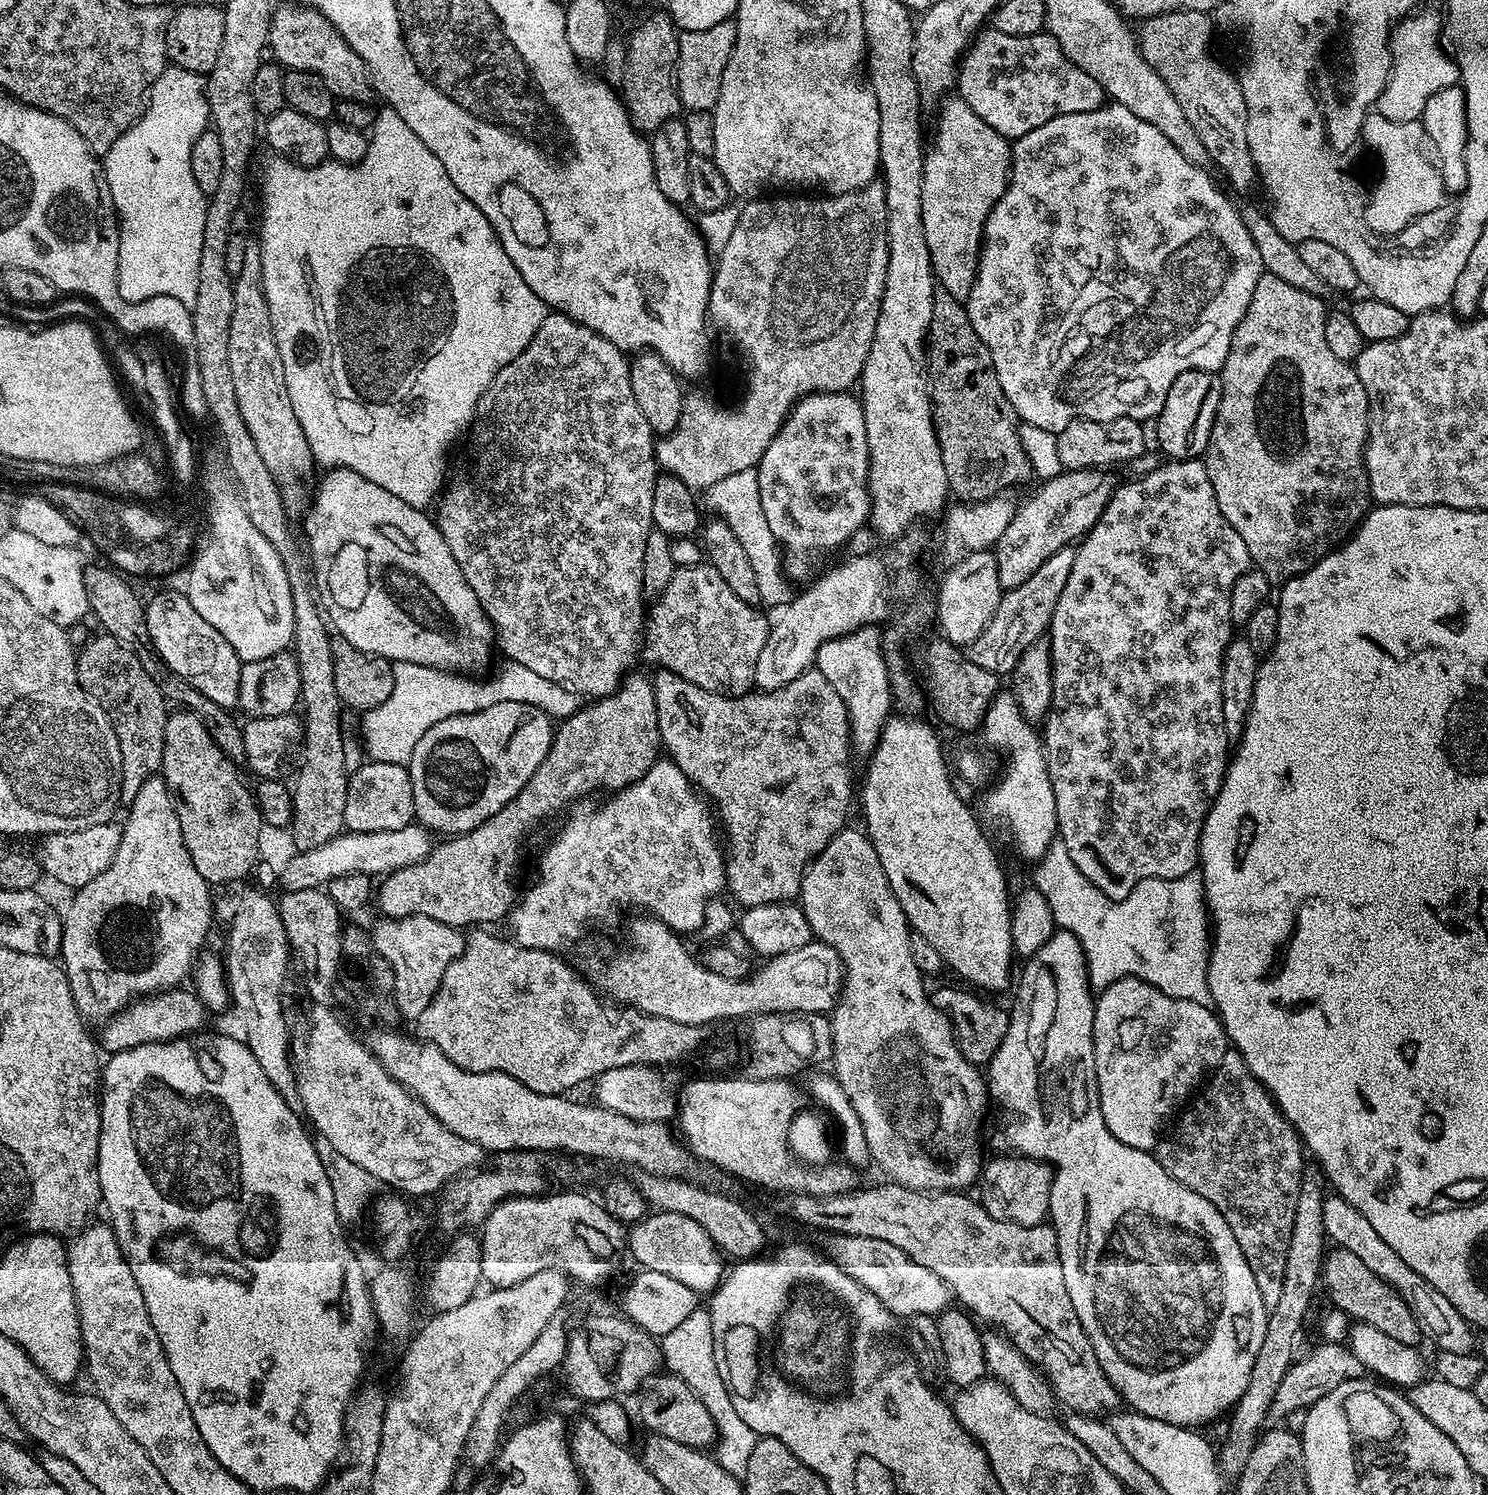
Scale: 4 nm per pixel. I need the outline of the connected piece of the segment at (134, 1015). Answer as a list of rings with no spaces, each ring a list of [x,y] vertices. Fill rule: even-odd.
[[[177,986],[162,992],[153,992],[147,998],[140,998],[129,1004],[123,1012],[116,1013],[103,1025],[103,1051],[111,1054],[139,1044],[159,1044],[165,1040],[179,1040],[199,1033],[203,1029],[200,1027],[204,1024],[204,1016],[206,1017],[205,1006],[195,991],[183,992],[184,990]]]

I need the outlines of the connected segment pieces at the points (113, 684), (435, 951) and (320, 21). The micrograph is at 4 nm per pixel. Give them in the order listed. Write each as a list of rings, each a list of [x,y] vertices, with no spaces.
[[[99,634],[93,640],[88,640],[76,654],[76,673],[78,682],[88,692],[92,699],[103,704],[104,711],[108,713],[110,722],[114,726],[114,734],[118,738],[118,746],[122,750],[122,782],[120,783],[121,801],[130,802],[142,790],[142,782],[146,782],[151,776],[157,775],[162,762],[162,746],[164,745],[164,731],[170,711],[160,687],[142,670],[142,662],[118,638],[107,634]]]
[[[410,915],[402,919],[383,917],[371,928],[370,935],[376,953],[386,958],[394,970],[397,1010],[405,1021],[415,1022],[422,1010],[430,1006],[442,982],[442,974],[446,974],[446,966],[450,966],[450,962],[462,954],[465,935],[459,929],[446,926],[444,922],[426,915]]]
[[[307,3],[284,4],[281,8],[279,5],[273,11],[267,47],[276,55],[273,56],[275,63],[285,69],[313,72],[322,78],[337,101],[353,100],[356,104],[367,104],[373,99],[372,80],[360,55],[317,8],[310,8]]]

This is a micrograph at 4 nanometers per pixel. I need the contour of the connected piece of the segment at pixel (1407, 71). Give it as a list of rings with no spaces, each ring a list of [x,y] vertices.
[[[1426,12],[1401,19],[1394,27],[1391,42],[1391,74],[1375,103],[1376,111],[1394,122],[1420,120],[1428,99],[1438,90],[1459,83],[1455,61],[1444,51],[1441,15]]]

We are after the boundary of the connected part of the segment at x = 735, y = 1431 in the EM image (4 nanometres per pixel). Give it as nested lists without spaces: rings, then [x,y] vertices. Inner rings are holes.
[[[698,1307],[670,1333],[660,1340],[662,1364],[671,1375],[682,1378],[698,1394],[698,1398],[710,1410],[716,1423],[718,1437],[714,1445],[714,1456],[721,1467],[733,1474],[743,1474],[746,1462],[750,1462],[750,1450],[754,1450],[757,1434],[742,1422],[738,1410],[734,1410],[734,1402],[730,1398],[730,1390],[726,1382],[722,1382],[722,1374],[714,1358],[714,1334],[710,1314],[703,1307]]]

